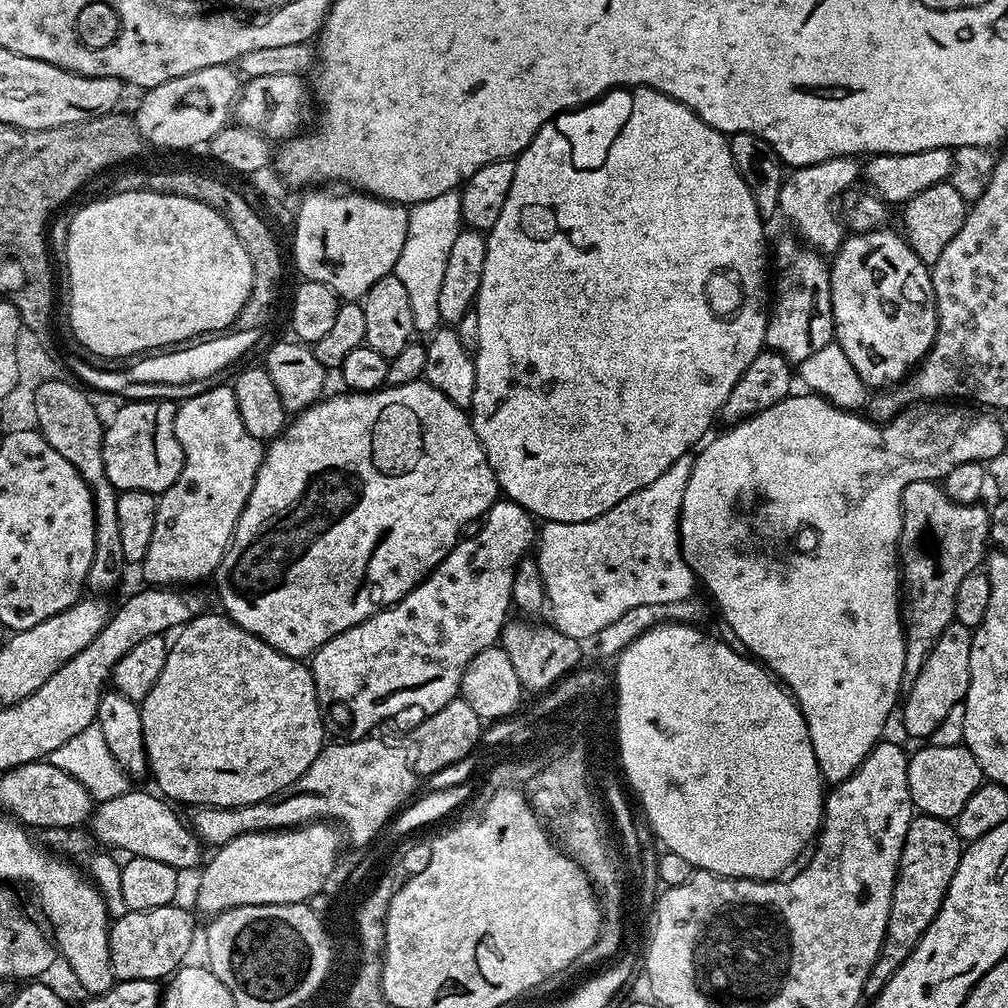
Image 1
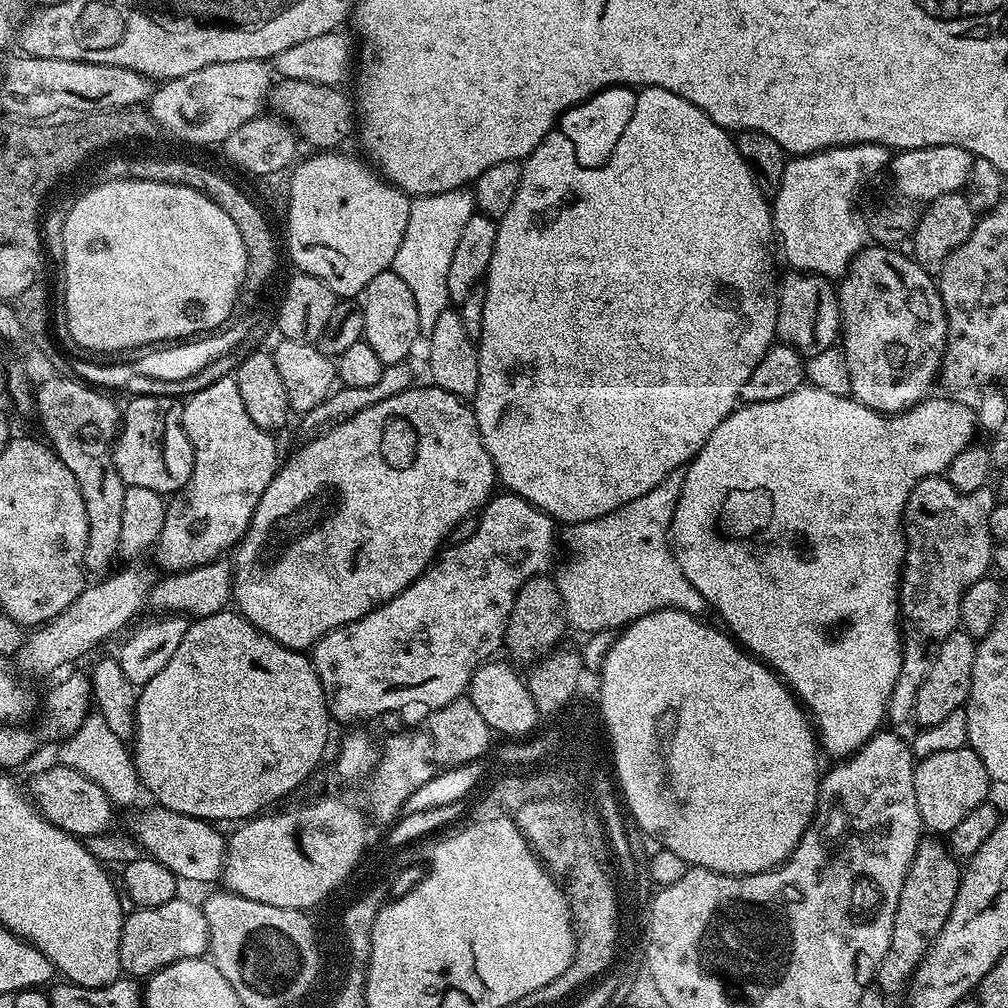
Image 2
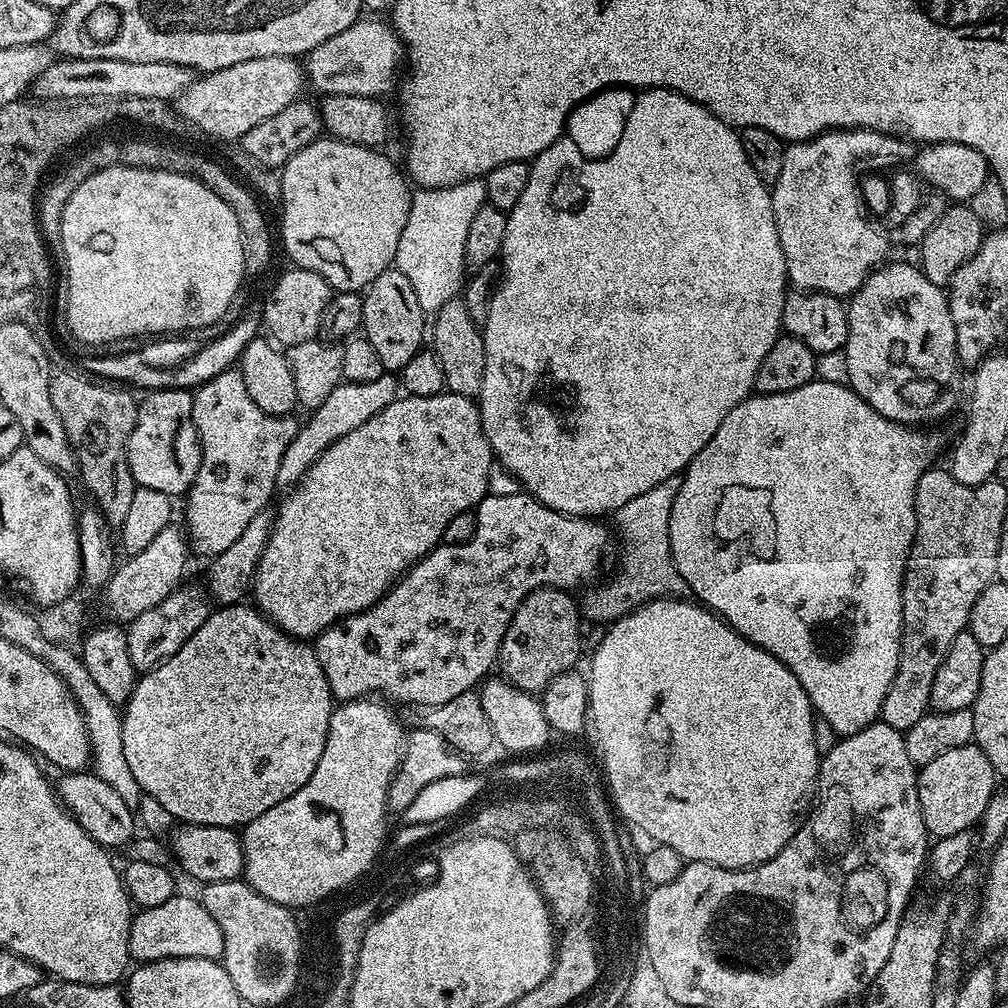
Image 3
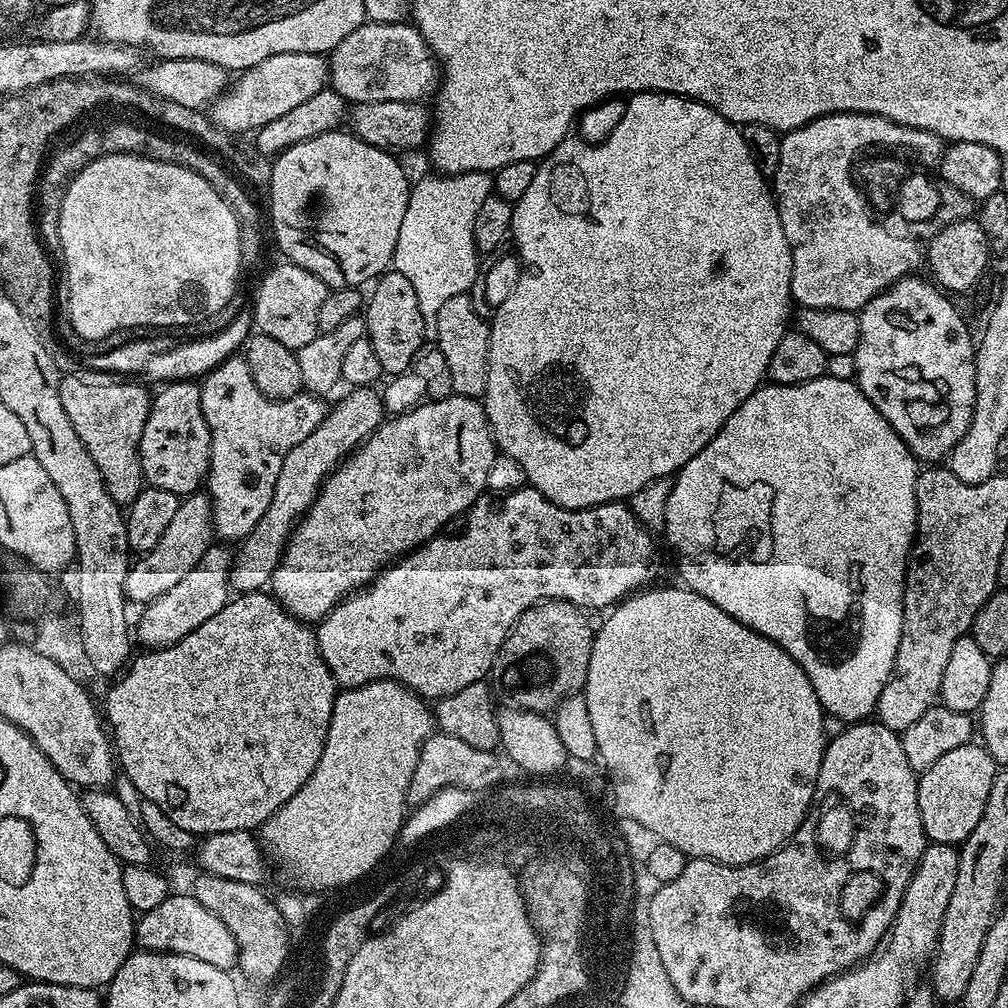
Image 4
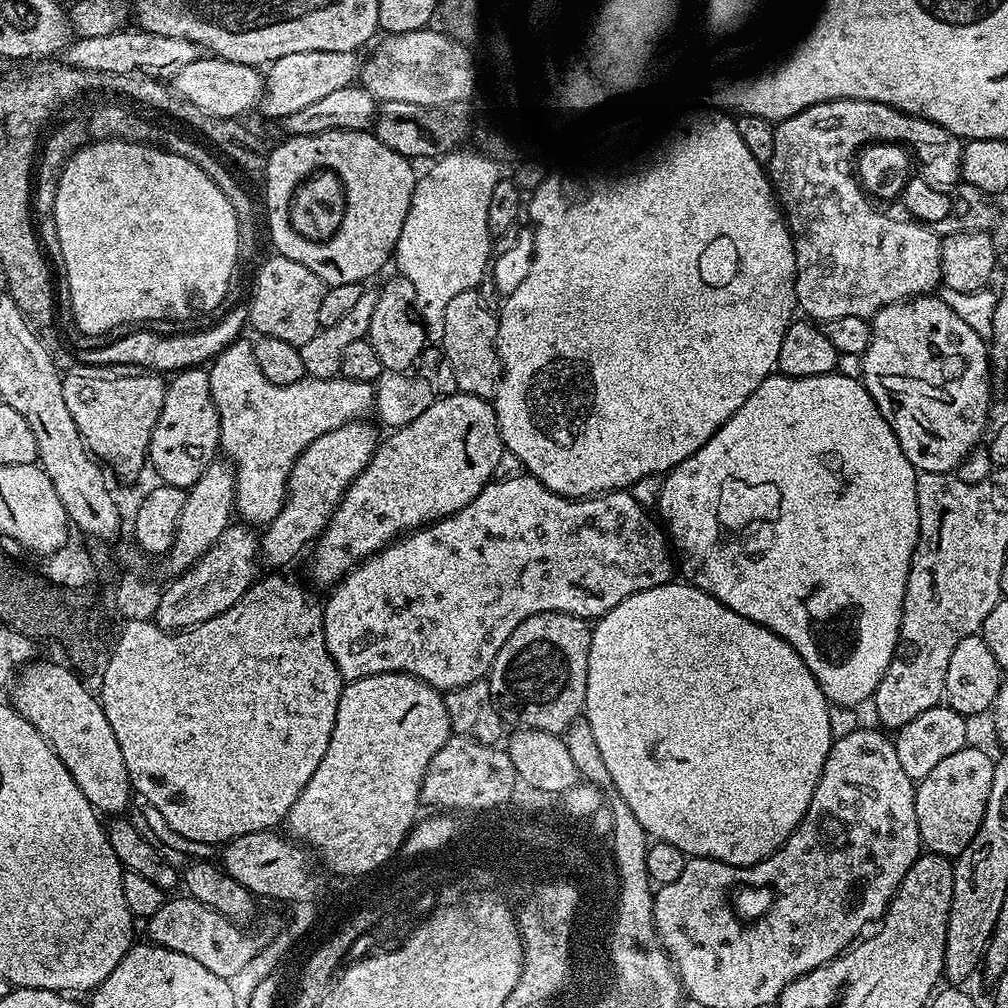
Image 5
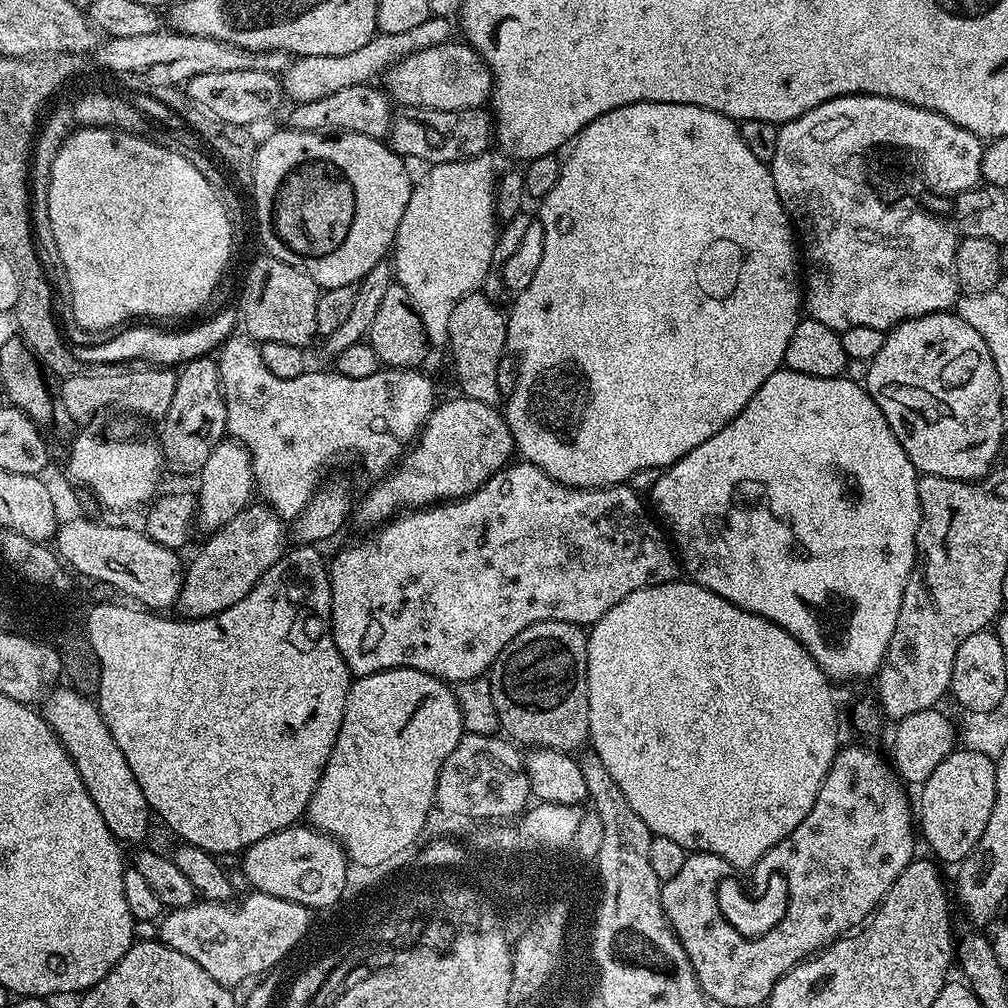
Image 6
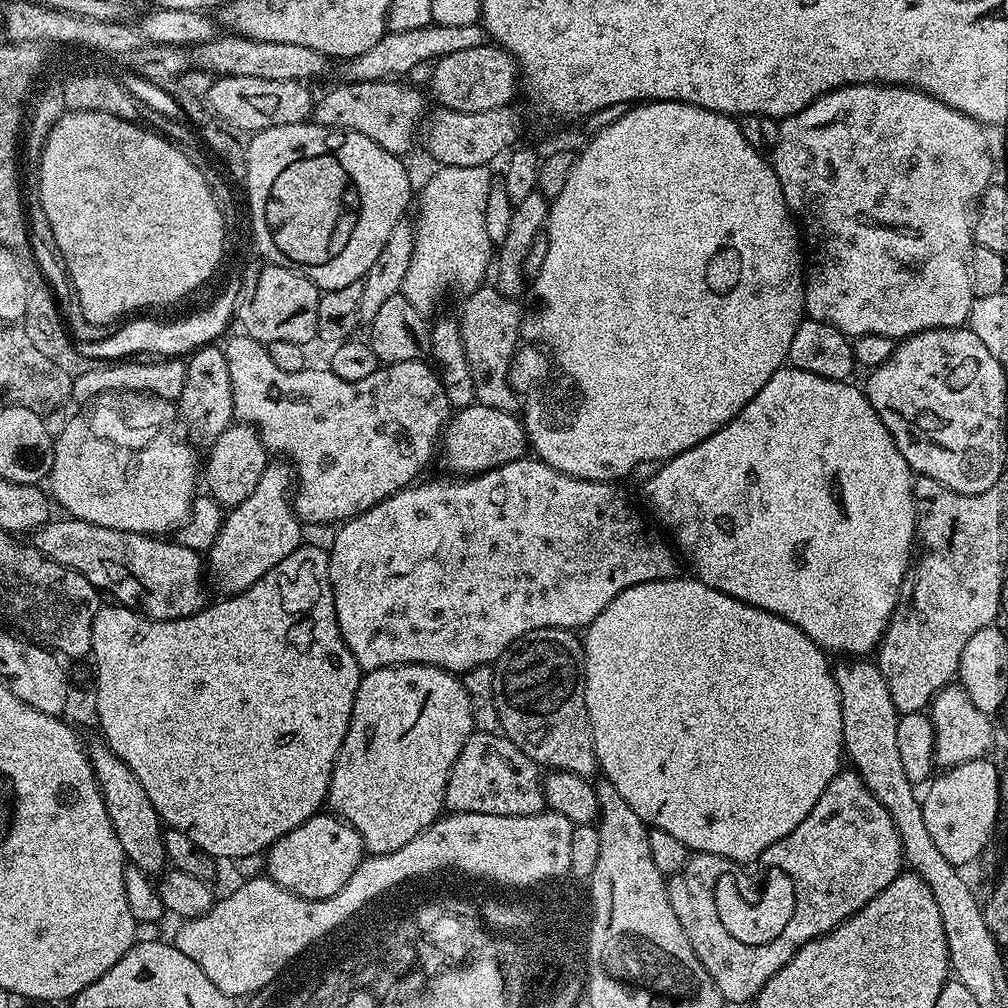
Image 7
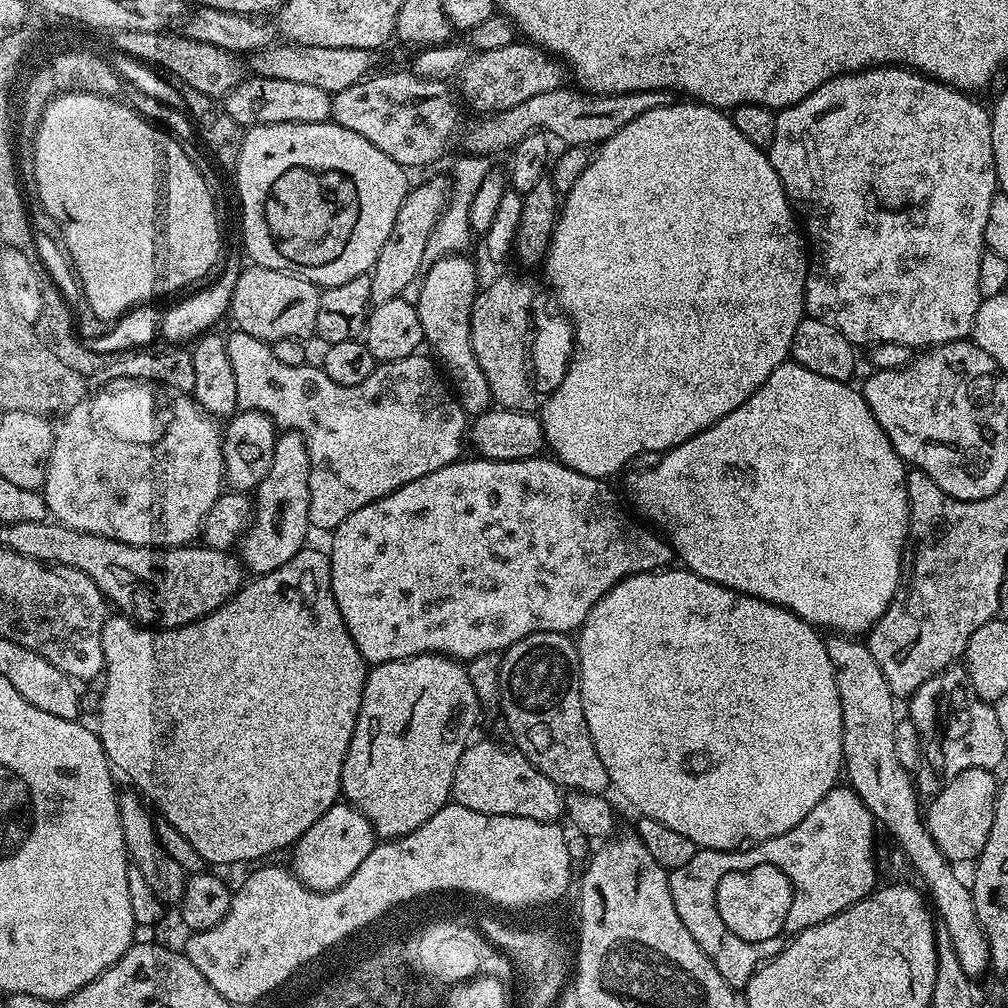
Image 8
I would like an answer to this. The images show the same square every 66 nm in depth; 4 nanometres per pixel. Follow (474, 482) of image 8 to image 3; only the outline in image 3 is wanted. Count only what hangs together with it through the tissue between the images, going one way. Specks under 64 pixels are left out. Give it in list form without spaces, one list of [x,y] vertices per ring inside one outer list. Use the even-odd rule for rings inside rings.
[[[523,490],[508,492],[505,496],[495,496],[495,494],[485,496],[476,505],[474,509],[475,516],[476,533],[465,544],[441,543],[439,546],[433,548],[427,556],[422,557],[418,563],[413,564],[384,593],[383,598],[376,604],[371,604],[366,610],[355,612],[352,616],[345,616],[344,619],[336,621],[325,632],[321,632],[319,636],[315,637],[314,647],[316,649],[316,657],[322,666],[322,674],[326,674],[326,682],[330,686],[332,695],[337,701],[362,700],[371,697],[373,694],[379,694],[389,701],[401,700],[404,704],[428,704],[427,706],[435,706],[450,702],[450,698],[458,698],[458,694],[473,691],[491,673],[488,672],[491,668],[493,671],[500,654],[502,638],[514,618],[514,610],[518,610],[518,606],[531,592],[545,586],[563,588],[565,590],[573,590],[572,588],[580,587],[580,589],[583,589],[597,579],[595,576],[600,572],[600,563],[603,562],[604,551],[608,548],[608,528],[599,519],[567,516],[558,510],[550,510],[545,504],[538,502]]]

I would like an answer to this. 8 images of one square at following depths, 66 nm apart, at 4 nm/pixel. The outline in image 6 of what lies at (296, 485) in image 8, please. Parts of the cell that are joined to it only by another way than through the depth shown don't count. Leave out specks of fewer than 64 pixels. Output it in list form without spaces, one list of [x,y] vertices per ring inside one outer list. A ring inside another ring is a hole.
[[[253,502],[226,526],[217,528],[207,537],[208,541],[200,548],[200,553],[187,565],[184,585],[178,594],[174,608],[181,617],[198,620],[202,616],[213,616],[234,602],[242,602],[250,590],[278,562],[286,551],[286,524],[272,507],[263,502]]]

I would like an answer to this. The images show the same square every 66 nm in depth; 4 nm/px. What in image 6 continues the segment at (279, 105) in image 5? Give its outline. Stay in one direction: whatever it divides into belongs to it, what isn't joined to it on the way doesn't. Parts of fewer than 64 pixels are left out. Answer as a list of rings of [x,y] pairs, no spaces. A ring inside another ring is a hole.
[[[433,14],[422,26],[413,26],[403,34],[386,34],[380,32],[366,42],[366,46],[358,50],[350,50],[350,54],[318,54],[317,56],[301,56],[293,59],[288,69],[282,73],[282,92],[292,102],[314,102],[314,98],[326,98],[326,94],[334,94],[345,86],[358,86],[383,77],[384,73],[403,56],[409,56],[418,50],[430,50],[430,46],[449,43],[453,39],[454,24],[444,16]]]

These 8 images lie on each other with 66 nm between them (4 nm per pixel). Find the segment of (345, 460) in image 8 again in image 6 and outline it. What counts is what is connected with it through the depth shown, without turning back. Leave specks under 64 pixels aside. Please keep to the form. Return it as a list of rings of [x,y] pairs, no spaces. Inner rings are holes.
[[[233,334],[220,345],[218,363],[220,365],[220,389],[224,395],[224,405],[226,406],[227,435],[239,440],[244,445],[244,449],[250,453],[252,456],[252,478],[259,499],[272,507],[280,515],[281,520],[285,522],[295,520],[302,509],[312,500],[318,488],[318,483],[316,484],[316,482],[320,478],[320,468],[326,461],[336,455],[342,456],[346,452],[353,452],[358,459],[364,460],[364,468],[372,475],[372,478],[380,478],[390,472],[399,463],[401,456],[404,455],[409,445],[420,435],[420,431],[424,429],[425,422],[430,418],[433,408],[438,403],[436,388],[432,385],[431,378],[424,373],[424,370],[415,368],[385,367],[381,371],[370,374],[370,378],[346,378],[334,370],[328,370],[328,372],[305,370],[298,378],[278,378],[278,374],[270,374],[270,370],[266,367],[266,362],[262,362],[260,344],[244,334]]]

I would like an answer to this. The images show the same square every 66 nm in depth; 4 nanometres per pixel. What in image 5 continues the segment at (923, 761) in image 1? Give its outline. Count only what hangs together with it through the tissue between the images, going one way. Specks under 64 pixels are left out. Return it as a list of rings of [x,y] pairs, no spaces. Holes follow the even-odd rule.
[[[966,746],[938,762],[926,778],[916,784],[916,817],[923,847],[937,856],[955,858],[974,838],[986,814],[986,798],[994,782],[994,760],[980,748]]]

